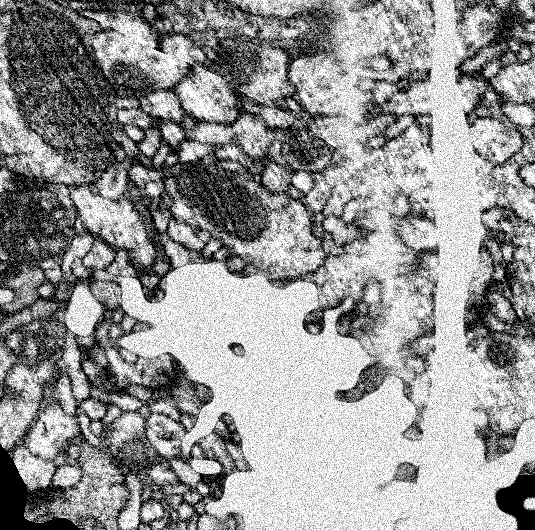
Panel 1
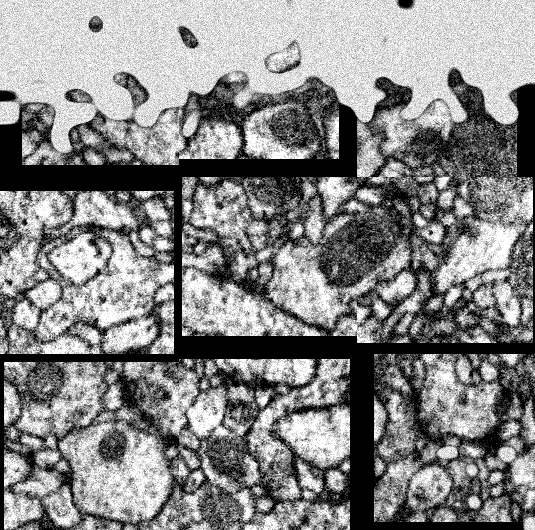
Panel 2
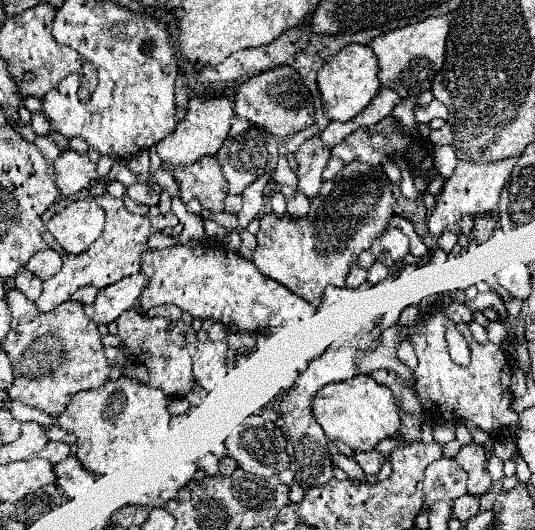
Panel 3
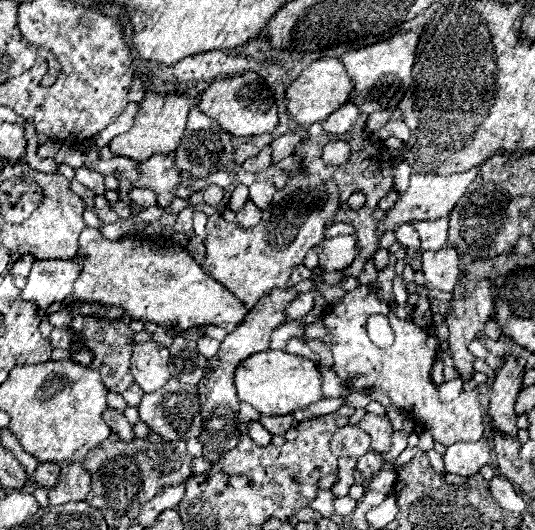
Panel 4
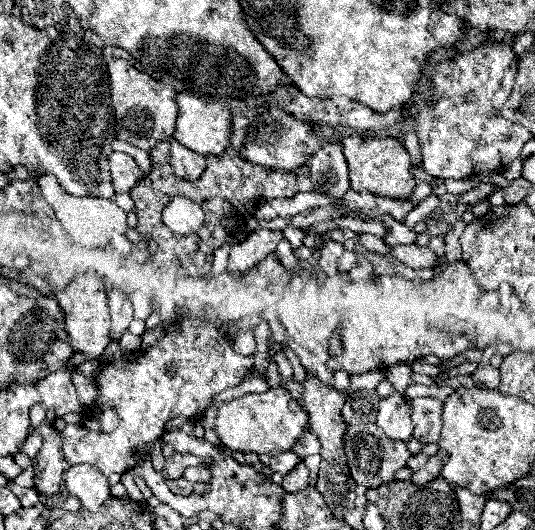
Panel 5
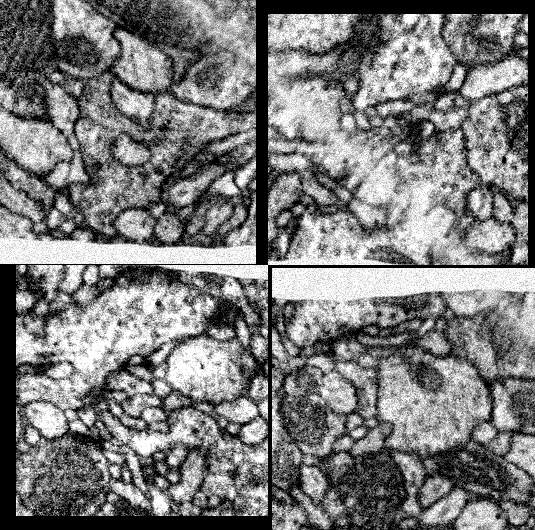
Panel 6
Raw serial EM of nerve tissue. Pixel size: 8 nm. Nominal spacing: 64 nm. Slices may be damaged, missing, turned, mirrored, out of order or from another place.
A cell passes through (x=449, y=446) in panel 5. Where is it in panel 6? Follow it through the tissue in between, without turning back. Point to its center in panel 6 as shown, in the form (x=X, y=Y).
(x=433, y=404)

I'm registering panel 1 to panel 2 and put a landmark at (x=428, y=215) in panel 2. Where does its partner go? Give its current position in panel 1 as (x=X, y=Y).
(x=154, y=169)

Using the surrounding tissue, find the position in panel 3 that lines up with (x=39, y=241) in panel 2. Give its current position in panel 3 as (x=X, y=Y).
(x=34, y=213)

